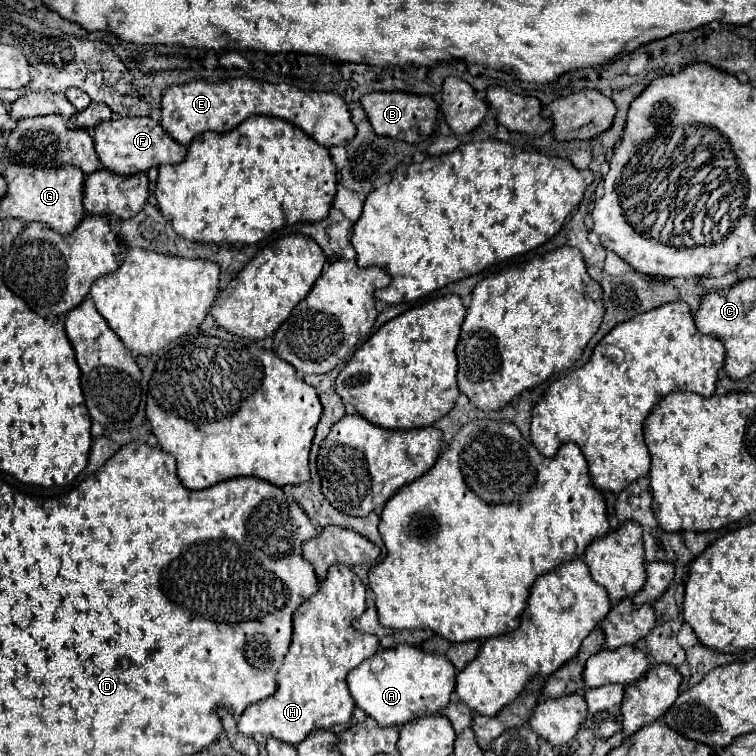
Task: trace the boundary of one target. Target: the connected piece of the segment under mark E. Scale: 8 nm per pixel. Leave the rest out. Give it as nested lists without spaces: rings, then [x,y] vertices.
[[[234,78],[218,84],[206,80],[192,80],[182,86],[170,86],[162,94],[162,120],[160,126],[178,144],[188,146],[198,134],[204,132],[230,132],[242,120],[250,116],[274,116],[288,120],[290,124],[302,128],[318,144],[332,148],[346,144],[354,138],[356,128],[350,118],[346,102],[334,92],[304,92],[288,84],[268,84],[256,82],[252,78]]]

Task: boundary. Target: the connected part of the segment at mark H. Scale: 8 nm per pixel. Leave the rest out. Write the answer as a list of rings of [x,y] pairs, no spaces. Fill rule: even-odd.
[[[334,564],[330,568],[326,580],[320,582],[318,592],[306,600],[298,612],[294,614],[294,638],[290,644],[290,650],[284,658],[282,668],[278,670],[278,692],[262,702],[252,704],[246,708],[246,712],[238,720],[238,732],[244,736],[274,736],[280,742],[298,746],[310,732],[314,730],[328,730],[336,724],[346,724],[352,718],[352,710],[356,706],[346,676],[350,670],[360,666],[366,658],[370,658],[378,650],[378,638],[372,634],[360,634],[352,628],[352,620],[358,618],[366,610],[366,588],[360,582],[360,578],[354,574],[352,568],[346,568],[342,564]]]

